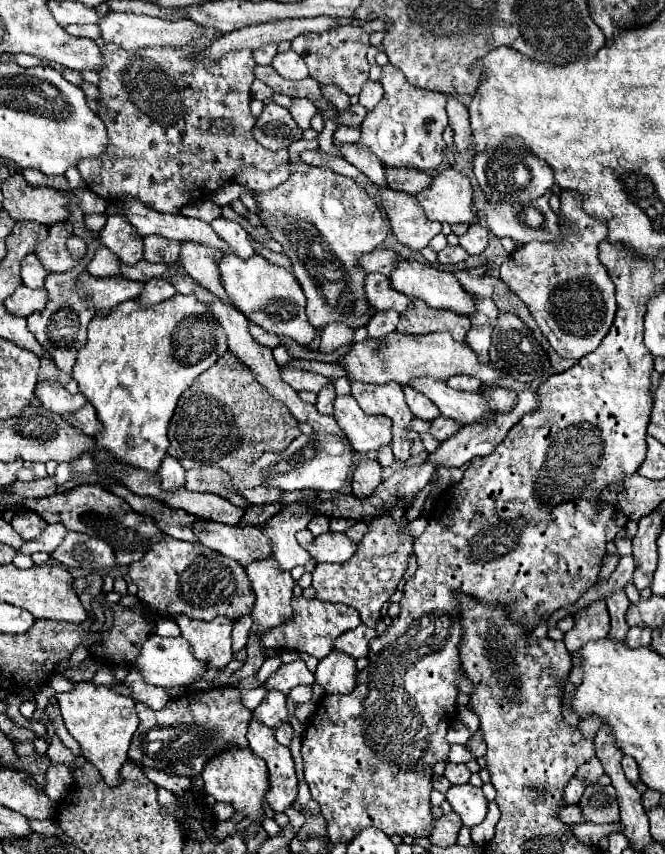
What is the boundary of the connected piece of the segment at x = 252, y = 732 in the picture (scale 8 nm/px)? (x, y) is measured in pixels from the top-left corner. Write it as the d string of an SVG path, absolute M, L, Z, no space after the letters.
M251 722L247 732L249 748L265 760L269 768L271 790L267 792L267 802L275 812L285 812L297 798L297 776L293 768L293 758L287 746L279 744L273 736L273 728L265 724Z

